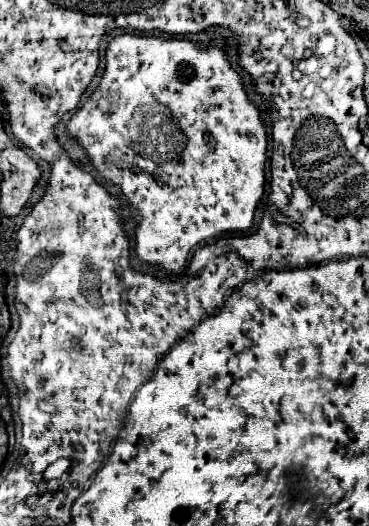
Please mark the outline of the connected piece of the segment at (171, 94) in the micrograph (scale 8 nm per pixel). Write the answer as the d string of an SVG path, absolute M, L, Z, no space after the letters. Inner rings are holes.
M140 35L114 37L106 51L106 71L104 71L102 83L100 83L98 91L72 115L72 119L68 121L68 131L86 149L86 153L90 155L92 163L100 171L100 175L104 175L106 179L110 179L114 185L118 185L122 189L124 199L128 201L128 205L132 207L132 211L136 215L138 229L136 229L136 249L134 251L142 261L148 261L152 265L162 267L168 273L178 275L178 273L182 273L182 269L186 265L186 257L190 255L192 247L196 247L204 239L220 235L220 233L228 233L228 231L246 231L252 227L256 205L264 195L266 129L260 121L260 113L258 113L256 105L248 99L248 95L242 87L240 75L228 65L228 59L224 55L224 45L220 39L214 39L208 49L200 49L196 43L184 41L184 39L162 39L162 37L140 37ZM132 149L164 149L164 157L144 159L144 155L136 155L136 151L132 151Z

